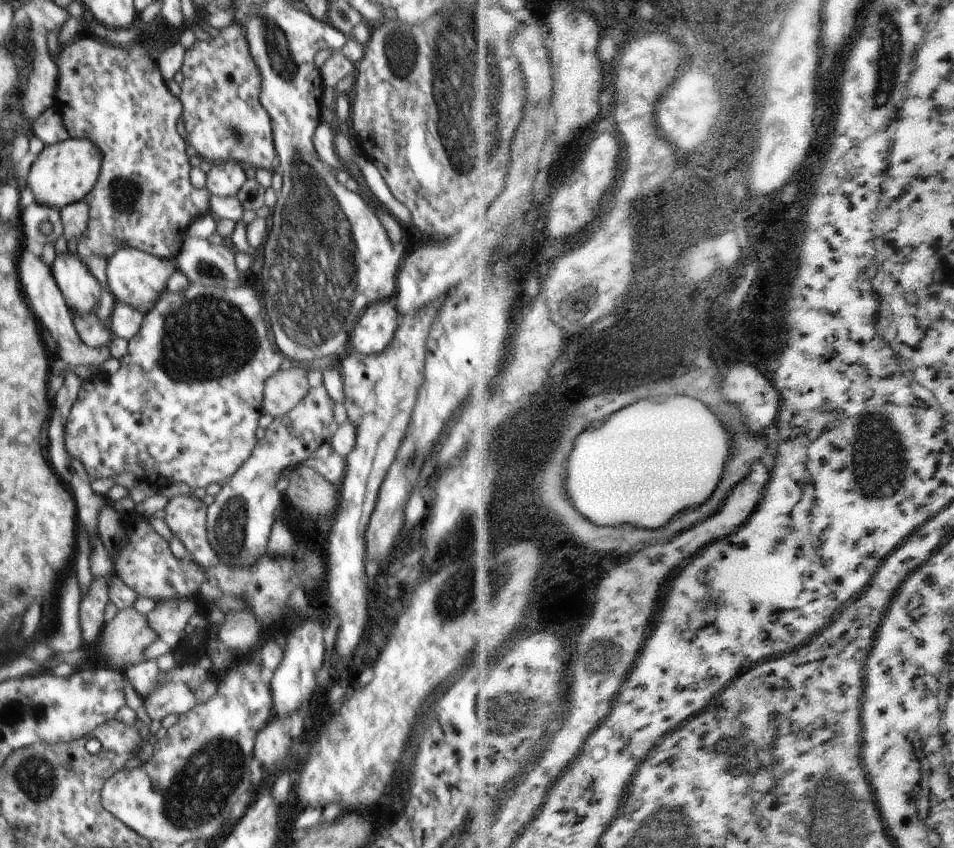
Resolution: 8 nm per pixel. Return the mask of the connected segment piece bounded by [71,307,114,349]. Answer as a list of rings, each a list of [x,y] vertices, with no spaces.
[[[98,307],[88,314],[71,314],[80,340],[93,349],[109,346],[114,339],[109,326],[104,325],[98,319],[97,309]]]

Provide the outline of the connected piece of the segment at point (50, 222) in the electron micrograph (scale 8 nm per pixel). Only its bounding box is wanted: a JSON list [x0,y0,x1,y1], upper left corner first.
[19,187,64,245]

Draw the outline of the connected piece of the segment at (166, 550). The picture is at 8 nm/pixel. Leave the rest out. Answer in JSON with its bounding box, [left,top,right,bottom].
[114,517,206,603]

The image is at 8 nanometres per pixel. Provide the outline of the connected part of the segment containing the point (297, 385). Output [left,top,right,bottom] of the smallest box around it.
[264,363,308,418]

